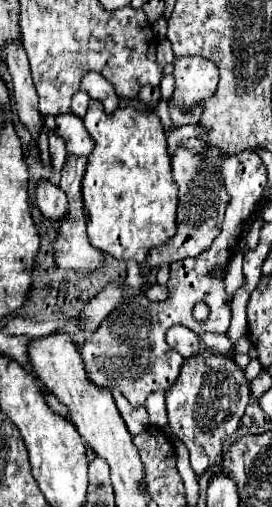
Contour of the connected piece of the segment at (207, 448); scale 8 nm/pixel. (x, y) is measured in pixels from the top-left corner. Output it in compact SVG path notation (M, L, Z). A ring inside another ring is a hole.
M211 353L185 359L179 379L167 391L167 415L171 433L191 451L191 467L197 477L221 463L223 441L229 433L237 431L247 403L249 381L245 381L243 369L239 369L233 359Z

